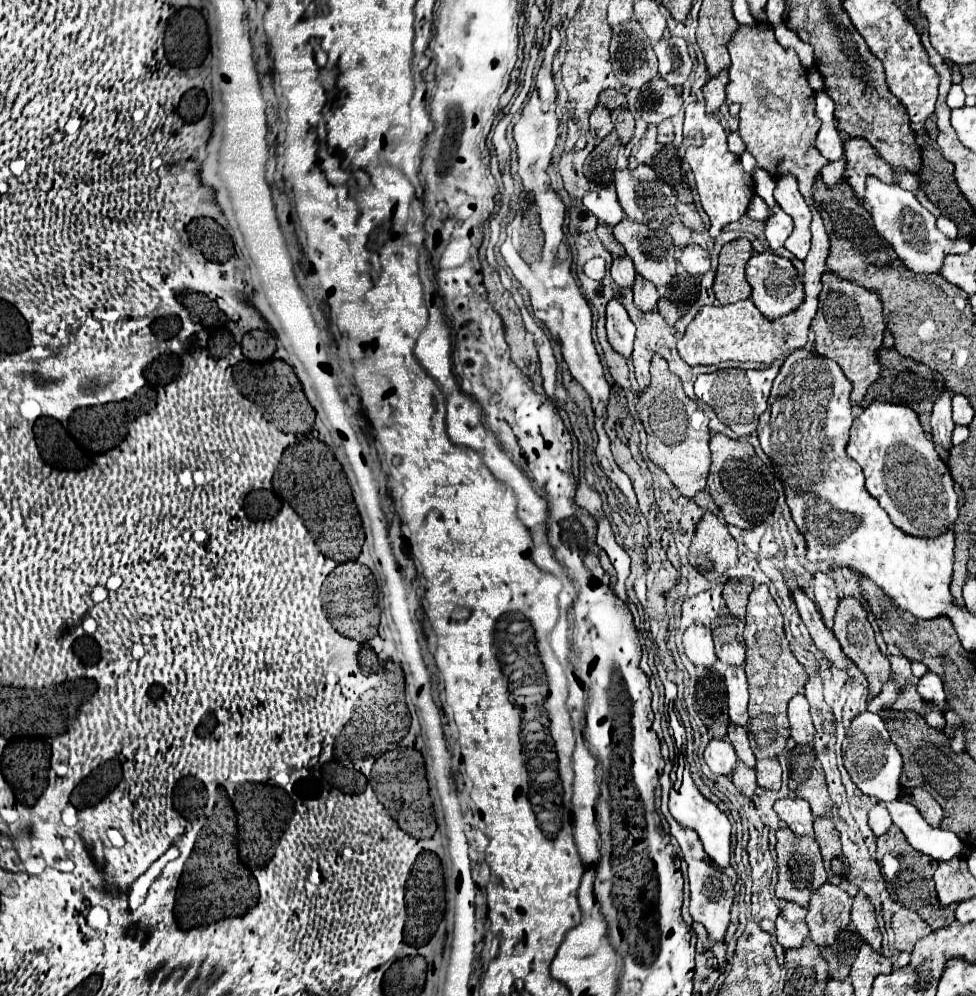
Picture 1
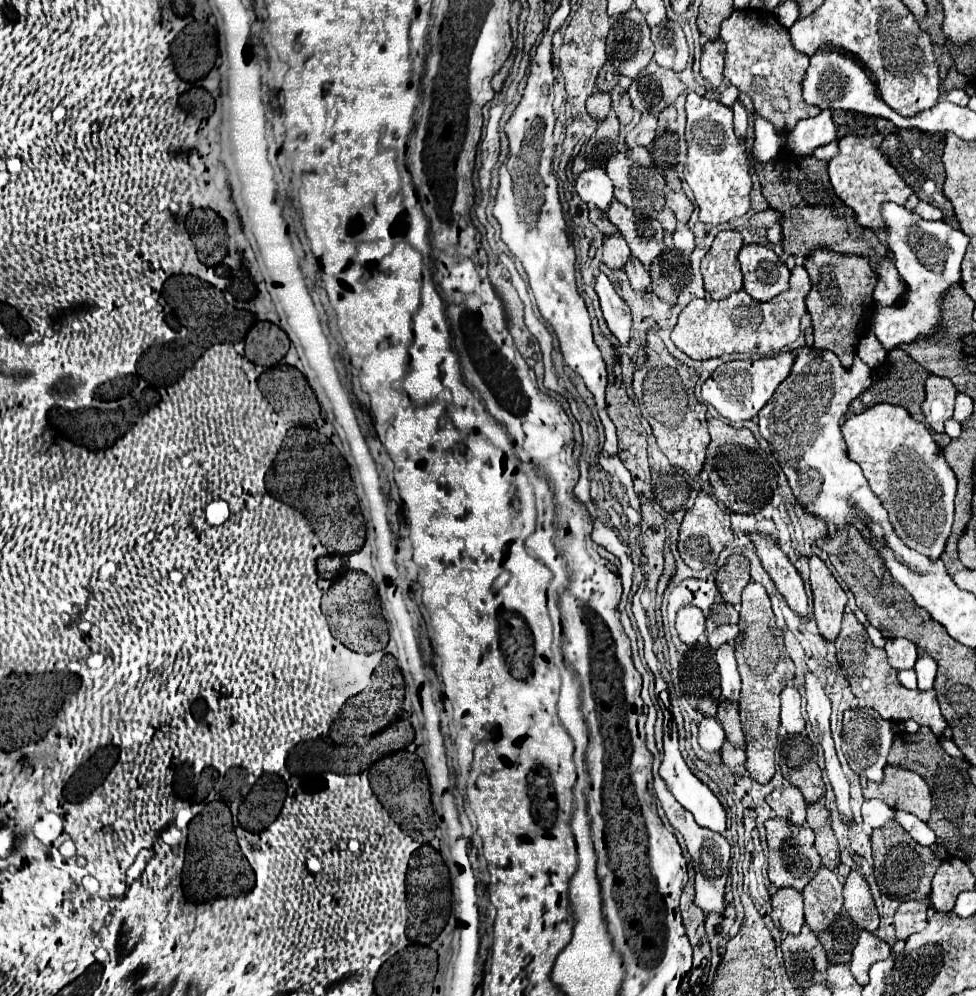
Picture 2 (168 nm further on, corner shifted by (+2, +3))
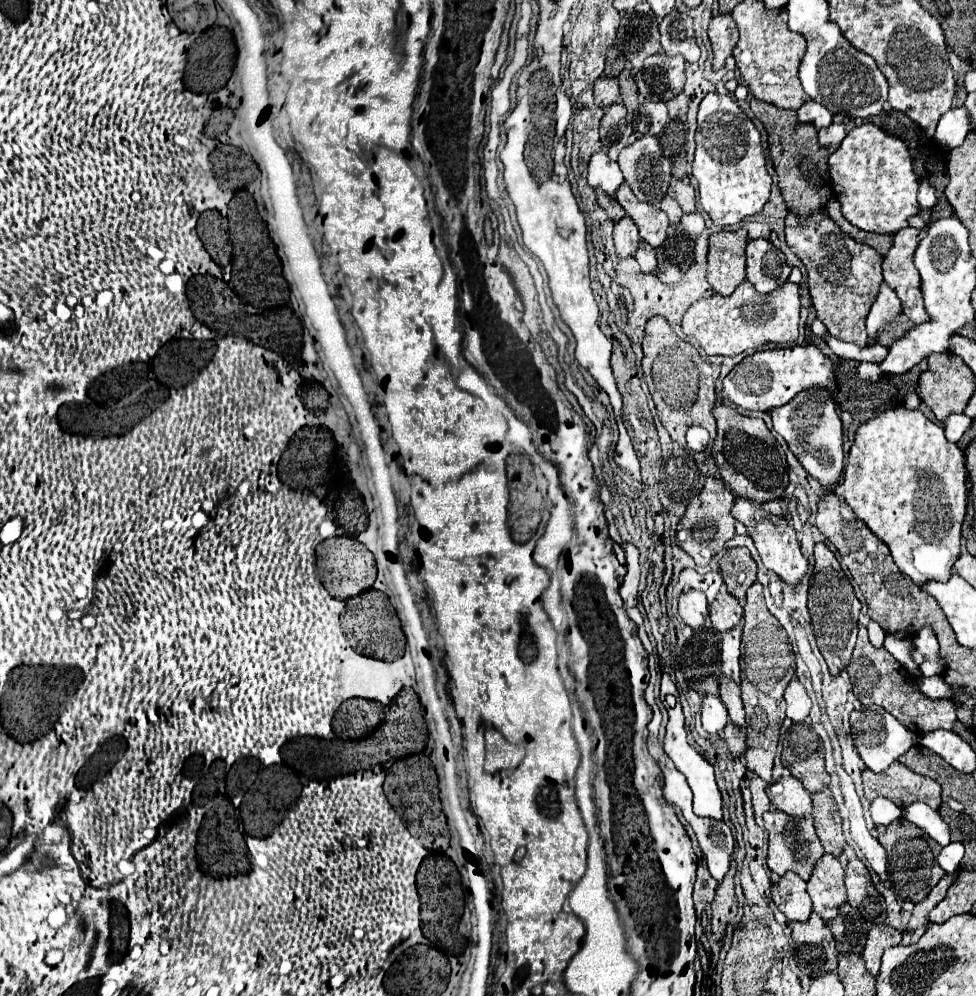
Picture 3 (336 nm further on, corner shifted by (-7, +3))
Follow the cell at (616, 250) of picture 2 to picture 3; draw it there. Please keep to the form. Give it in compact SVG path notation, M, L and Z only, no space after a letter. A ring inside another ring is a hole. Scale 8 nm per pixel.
M627 216L621 218L615 224L613 230L613 240L615 240L615 252L619 258L629 258L637 252L639 246L639 236L637 236L637 226L633 224L633 220L629 220Z

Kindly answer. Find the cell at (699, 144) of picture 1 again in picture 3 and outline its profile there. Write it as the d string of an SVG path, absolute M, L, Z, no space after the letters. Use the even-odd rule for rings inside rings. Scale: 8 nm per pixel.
M711 92L703 98L697 114L697 150L693 176L699 182L699 202L713 224L725 228L761 212L769 200L771 176L765 168L761 134L731 96Z

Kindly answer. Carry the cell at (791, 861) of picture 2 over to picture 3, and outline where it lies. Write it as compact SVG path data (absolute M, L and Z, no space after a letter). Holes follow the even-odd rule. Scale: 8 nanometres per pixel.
M777 810L777 812L765 812L763 820L765 820L765 828L769 830L769 860L767 860L769 868L779 876L785 876L787 872L795 872L803 880L809 880L815 864L819 862L819 856L825 854L817 838L813 818L795 818Z

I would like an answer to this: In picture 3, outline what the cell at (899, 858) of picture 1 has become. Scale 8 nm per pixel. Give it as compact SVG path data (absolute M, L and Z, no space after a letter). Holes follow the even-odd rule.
M907 820L893 822L891 826L877 826L877 840L883 844L887 850L887 876L891 882L891 888L901 900L909 902L921 902L929 890L943 878L943 868L937 864L937 856L941 846L931 840L927 834L923 834L921 828Z

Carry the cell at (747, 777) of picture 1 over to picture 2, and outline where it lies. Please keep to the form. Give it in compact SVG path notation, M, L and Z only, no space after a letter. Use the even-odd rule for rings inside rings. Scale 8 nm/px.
M724 740L722 748L720 748L720 756L722 756L722 762L730 768L732 774L736 774L736 776L744 776L746 774L746 768L744 768L746 754L744 754L742 748L732 746L728 740Z

